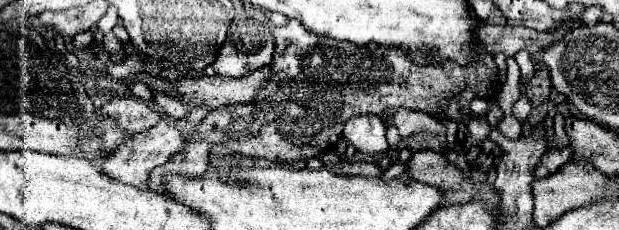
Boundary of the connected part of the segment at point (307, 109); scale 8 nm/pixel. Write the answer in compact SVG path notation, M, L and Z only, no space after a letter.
M290 19L286 27L272 31L276 37L276 51L272 61L272 81L266 83L258 95L246 103L246 105L230 105L220 107L218 111L210 111L204 117L204 135L196 135L190 139L190 143L184 147L180 155L174 155L170 163L156 167L150 173L148 187L160 193L166 193L166 181L164 175L168 173L182 173L188 177L200 177L208 169L208 147L212 143L228 143L232 139L242 139L242 153L252 157L264 157L270 161L298 161L298 159L310 159L326 149L334 147L338 139L342 137L342 127L346 121L350 121L354 115L380 115L384 109L394 107L406 107L406 109L418 109L428 111L432 115L438 115L438 107L442 109L444 99L454 95L456 91L462 91L466 87L474 89L478 97L494 97L498 93L498 79L496 79L496 63L492 55L480 53L478 61L470 61L468 65L458 65L454 61L442 61L442 65L418 65L414 63L404 49L392 49L392 47L358 47L348 41L334 41L328 37L314 35L312 31L306 31L302 23L296 19Z

